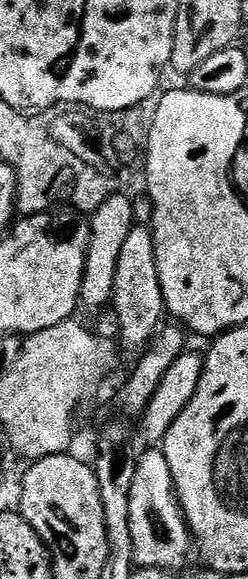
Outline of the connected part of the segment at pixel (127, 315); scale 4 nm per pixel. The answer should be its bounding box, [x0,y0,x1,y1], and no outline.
[111,224,166,352]

